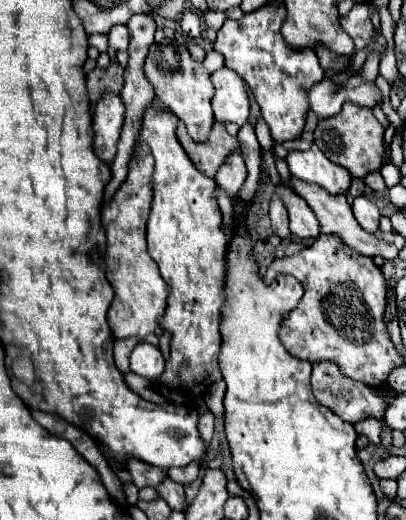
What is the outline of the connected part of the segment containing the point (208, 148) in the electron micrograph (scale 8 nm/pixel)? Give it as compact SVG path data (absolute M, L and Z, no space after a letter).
M179 123L177 127L177 137L181 141L181 145L185 147L189 159L193 161L193 165L205 173L207 177L215 177L215 173L219 171L219 167L225 163L225 159L239 149L239 141L235 137L231 137L225 129L223 123L215 123L211 129L211 135L205 143L195 143L185 125Z

